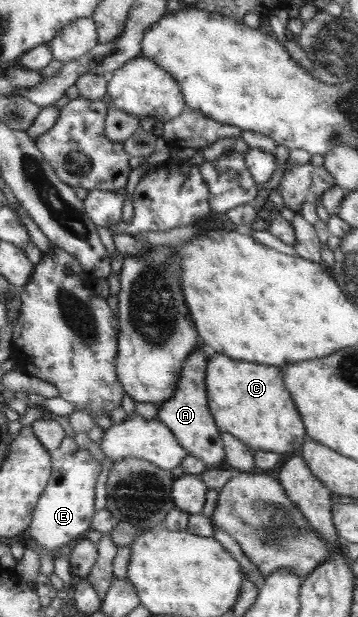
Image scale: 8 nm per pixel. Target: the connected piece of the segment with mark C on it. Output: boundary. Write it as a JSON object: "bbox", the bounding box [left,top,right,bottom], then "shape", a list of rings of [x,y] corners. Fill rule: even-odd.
{"bbox":[205,353,306,456],"shape":[[[214,353],[207,357],[205,371],[207,406],[220,431],[234,435],[238,441],[252,447],[252,452],[270,451],[287,456],[300,450],[306,439],[304,427],[276,367],[228,359],[226,355]]]}

